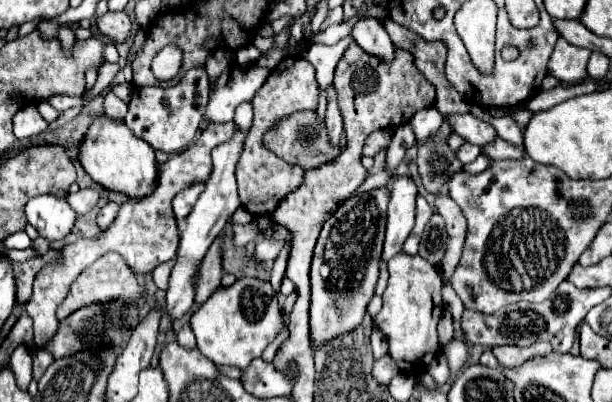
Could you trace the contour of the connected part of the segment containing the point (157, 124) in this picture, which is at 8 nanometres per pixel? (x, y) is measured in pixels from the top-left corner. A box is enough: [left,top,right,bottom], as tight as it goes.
[124,68,210,152]

